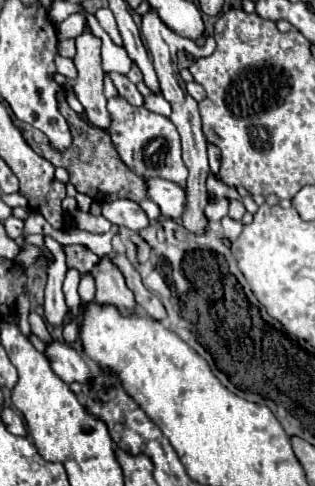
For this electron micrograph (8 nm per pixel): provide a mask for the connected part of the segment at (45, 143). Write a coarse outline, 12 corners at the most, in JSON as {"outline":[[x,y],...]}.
{"outline":[[58,92],[72,134],[56,150],[20,124],[26,142],[96,202],[146,198],[144,178],[120,160],[108,132],[86,124]]}

